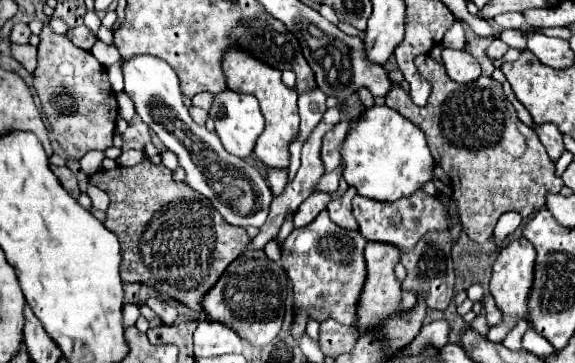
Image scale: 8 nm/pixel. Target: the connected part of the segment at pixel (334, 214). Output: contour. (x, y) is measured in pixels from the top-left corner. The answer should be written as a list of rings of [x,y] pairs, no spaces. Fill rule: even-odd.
[[[348,189],[340,199],[332,201],[328,205],[328,213],[330,213],[330,219],[340,225],[342,229],[348,229],[348,231],[356,231],[358,225],[356,225],[356,219],[352,215],[352,199],[356,195],[356,189]]]

